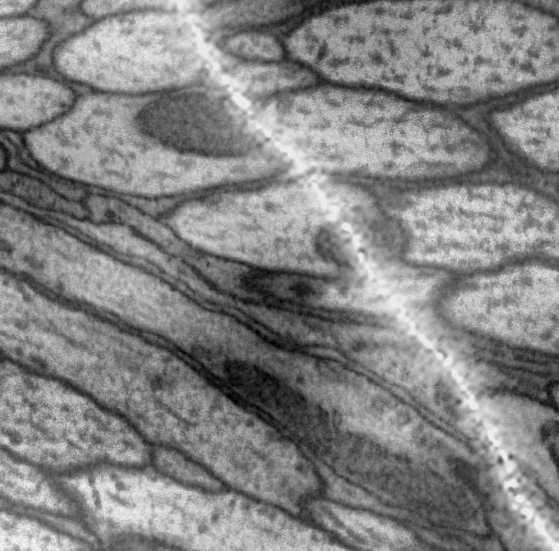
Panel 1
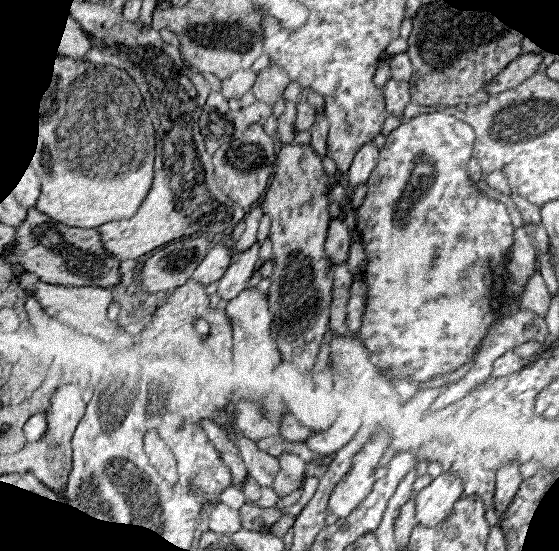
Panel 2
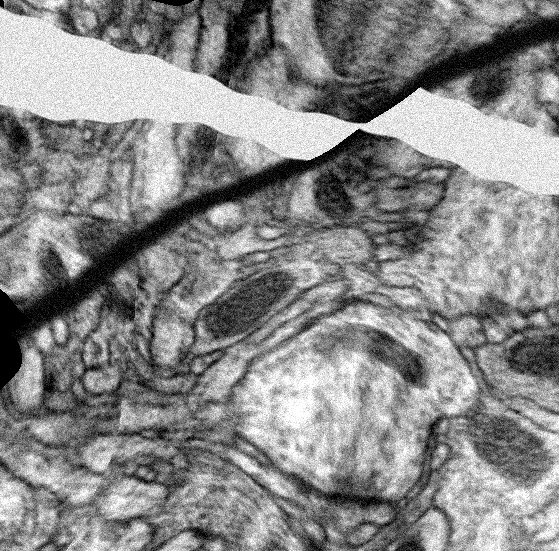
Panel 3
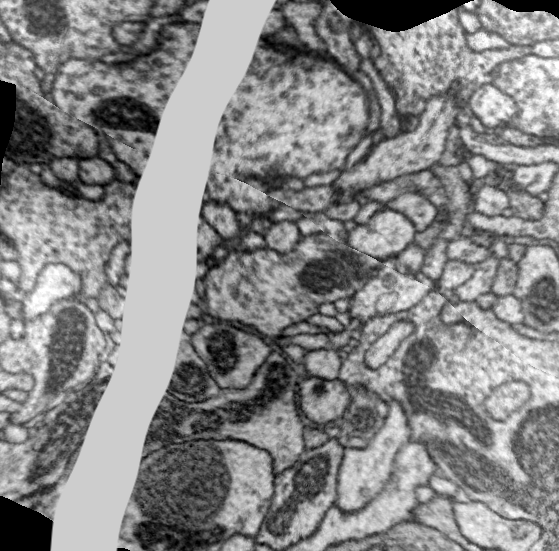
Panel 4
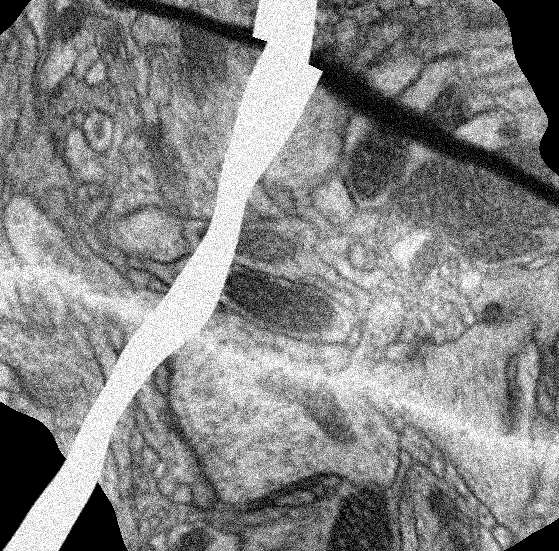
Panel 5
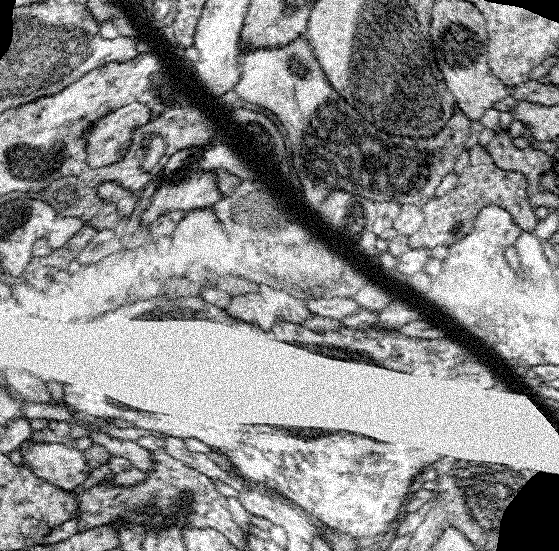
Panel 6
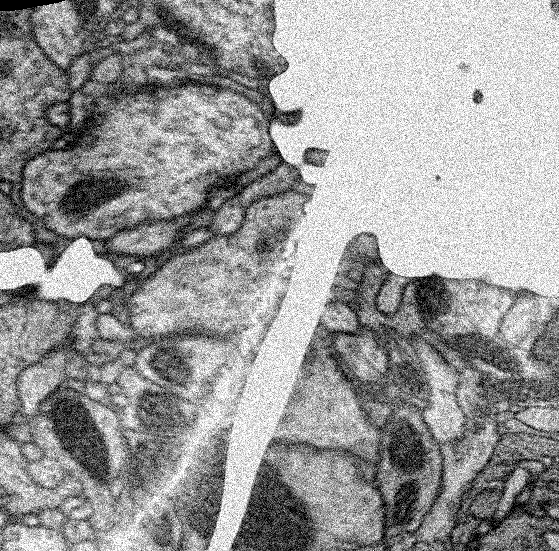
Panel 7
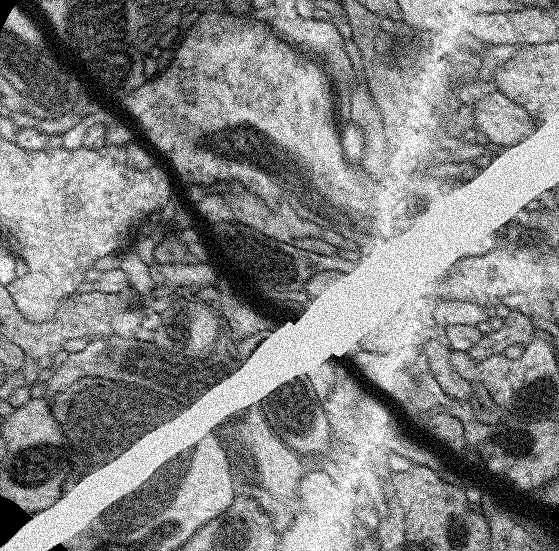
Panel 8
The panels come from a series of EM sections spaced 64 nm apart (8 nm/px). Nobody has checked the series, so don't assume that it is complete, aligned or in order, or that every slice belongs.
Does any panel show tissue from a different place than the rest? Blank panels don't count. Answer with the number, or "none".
1

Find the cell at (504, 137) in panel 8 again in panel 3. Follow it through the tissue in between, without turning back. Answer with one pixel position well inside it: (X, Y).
(126, 498)

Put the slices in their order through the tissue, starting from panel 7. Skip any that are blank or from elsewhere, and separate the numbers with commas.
7, 4, 2, 3, 5, 6, 8

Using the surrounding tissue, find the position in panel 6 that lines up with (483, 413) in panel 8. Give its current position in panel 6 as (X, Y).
(67, 186)

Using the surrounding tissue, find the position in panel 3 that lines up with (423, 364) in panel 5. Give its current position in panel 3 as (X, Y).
(426, 239)

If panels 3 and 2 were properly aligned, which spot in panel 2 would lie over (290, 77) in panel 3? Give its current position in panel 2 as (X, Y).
(128, 216)

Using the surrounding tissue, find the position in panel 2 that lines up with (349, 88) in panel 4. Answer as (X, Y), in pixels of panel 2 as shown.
(462, 348)

